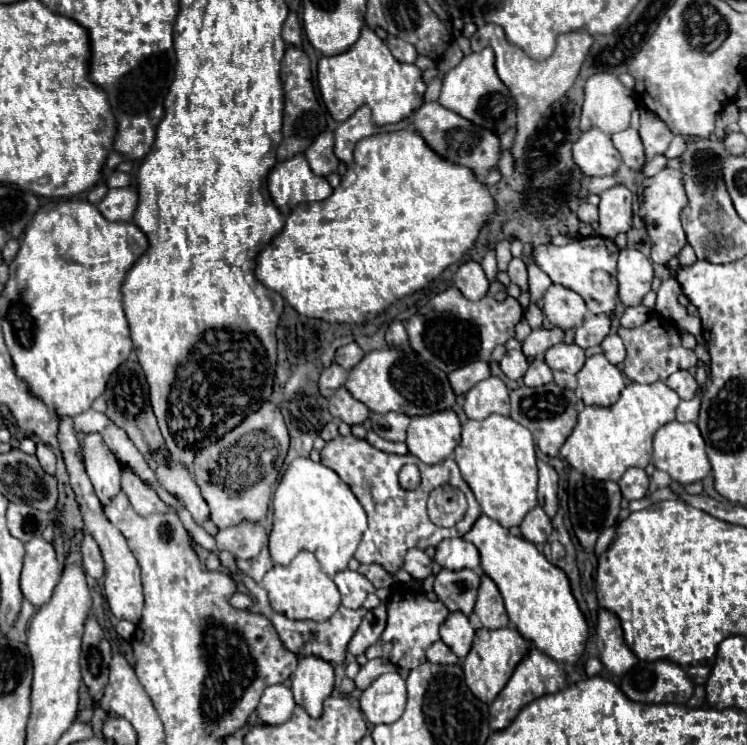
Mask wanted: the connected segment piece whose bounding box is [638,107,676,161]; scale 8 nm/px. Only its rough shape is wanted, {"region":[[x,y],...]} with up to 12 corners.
{"region":[[640,109],[646,161],[664,155],[676,137],[660,117]]}

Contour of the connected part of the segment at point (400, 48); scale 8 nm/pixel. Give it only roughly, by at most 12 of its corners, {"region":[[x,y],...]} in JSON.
{"region":[[388,37],[388,47],[400,63],[414,63],[414,45]]}

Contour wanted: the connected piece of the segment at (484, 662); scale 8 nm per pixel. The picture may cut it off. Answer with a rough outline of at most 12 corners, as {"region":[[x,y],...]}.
{"region":[[514,627],[478,629],[466,685],[490,705],[530,643]]}

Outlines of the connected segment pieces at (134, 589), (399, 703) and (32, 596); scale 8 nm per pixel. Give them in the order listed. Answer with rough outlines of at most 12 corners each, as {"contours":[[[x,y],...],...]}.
{"contours":[[[60,419],[60,451],[84,527],[98,541],[104,595],[116,619],[142,619],[140,567],[104,517],[78,457],[78,431]],[[398,671],[380,675],[360,697],[372,725],[394,723],[406,707]],[[42,537],[28,541],[24,599],[46,605],[62,567]]]}

